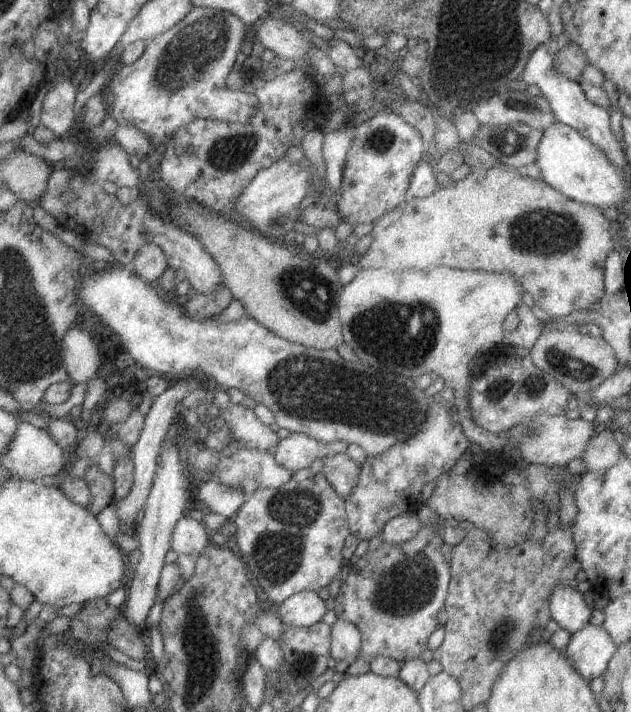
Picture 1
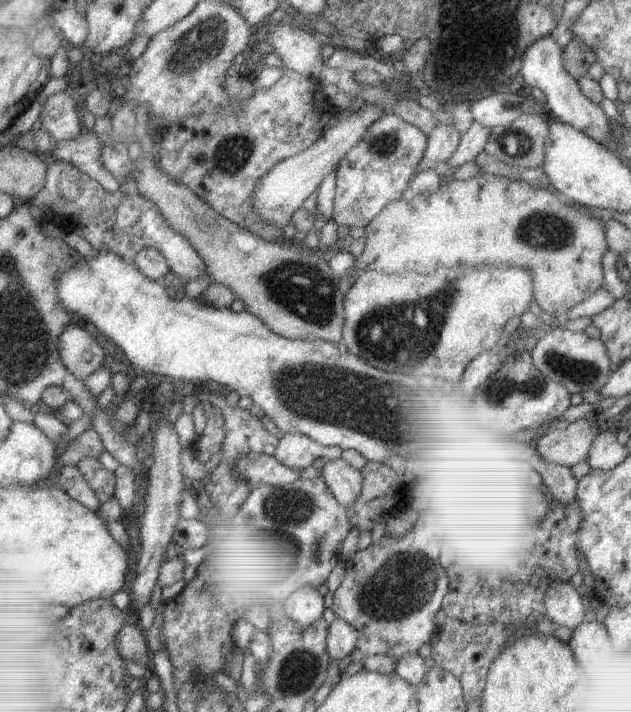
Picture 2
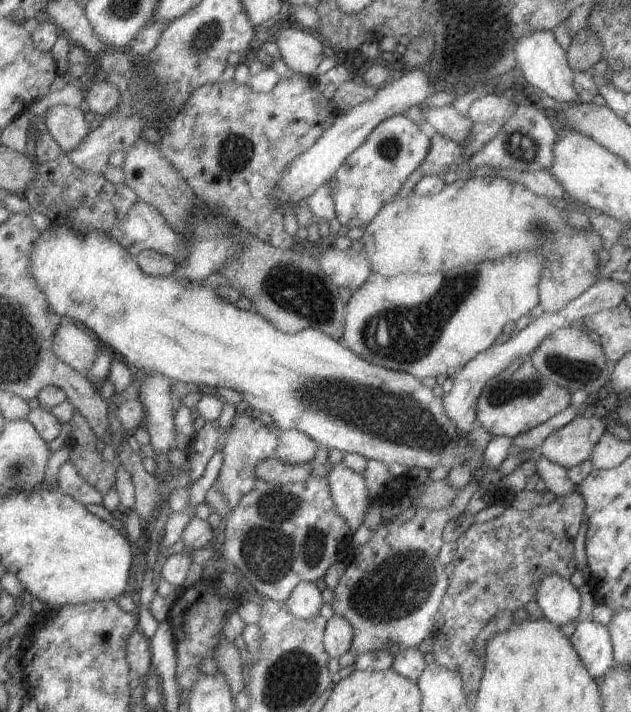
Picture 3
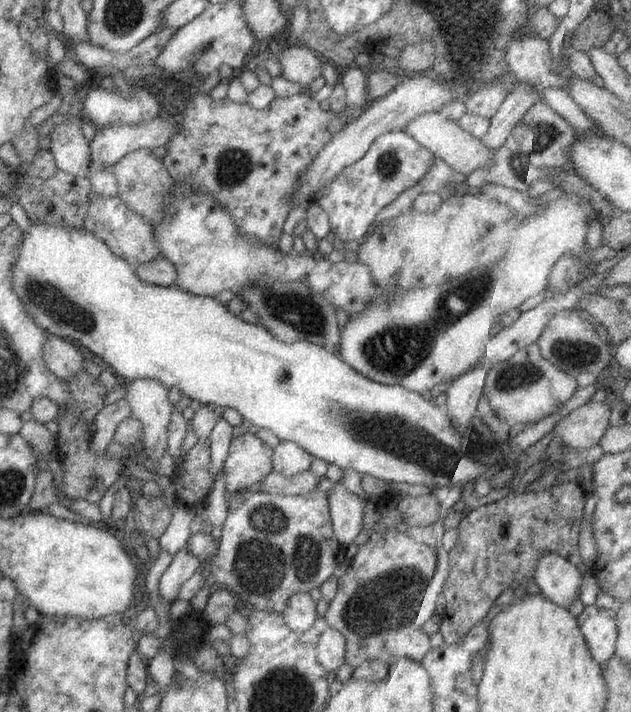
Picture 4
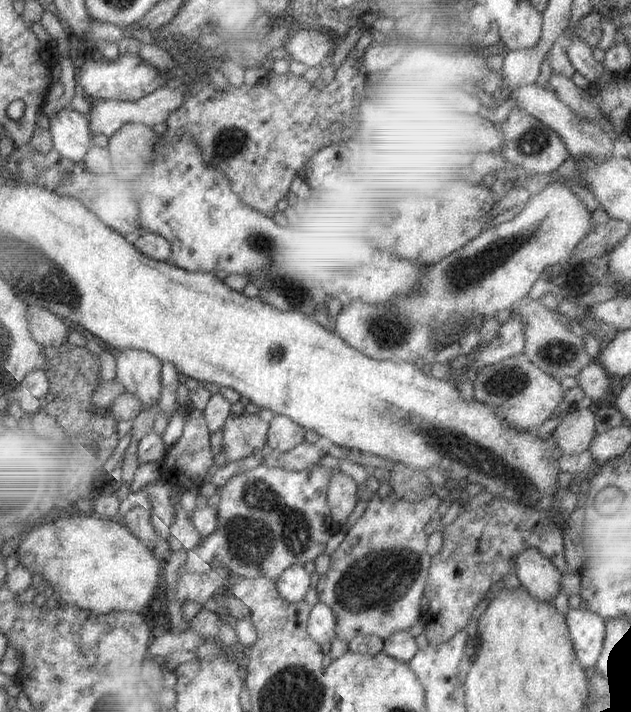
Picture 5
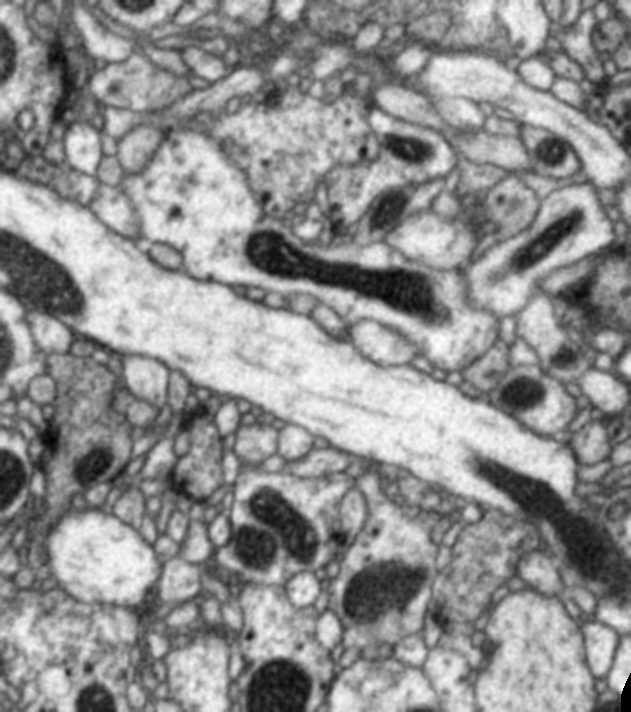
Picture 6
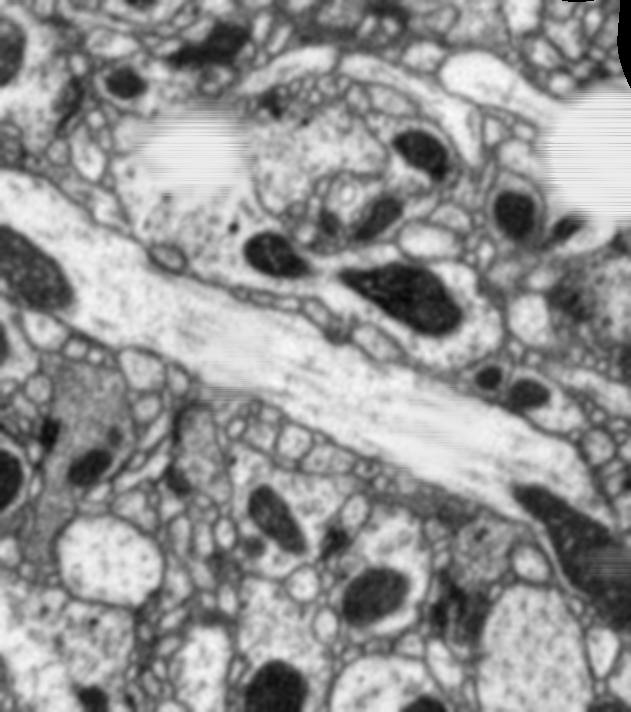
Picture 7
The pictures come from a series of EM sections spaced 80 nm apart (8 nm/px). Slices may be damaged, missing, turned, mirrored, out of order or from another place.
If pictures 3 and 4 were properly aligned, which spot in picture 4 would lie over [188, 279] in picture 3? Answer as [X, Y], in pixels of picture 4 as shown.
[184, 294]

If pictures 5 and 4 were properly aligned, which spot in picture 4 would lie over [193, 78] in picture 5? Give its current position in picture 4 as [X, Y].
[199, 102]

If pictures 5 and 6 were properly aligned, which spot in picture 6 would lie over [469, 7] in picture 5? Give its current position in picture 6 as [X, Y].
[479, 16]

